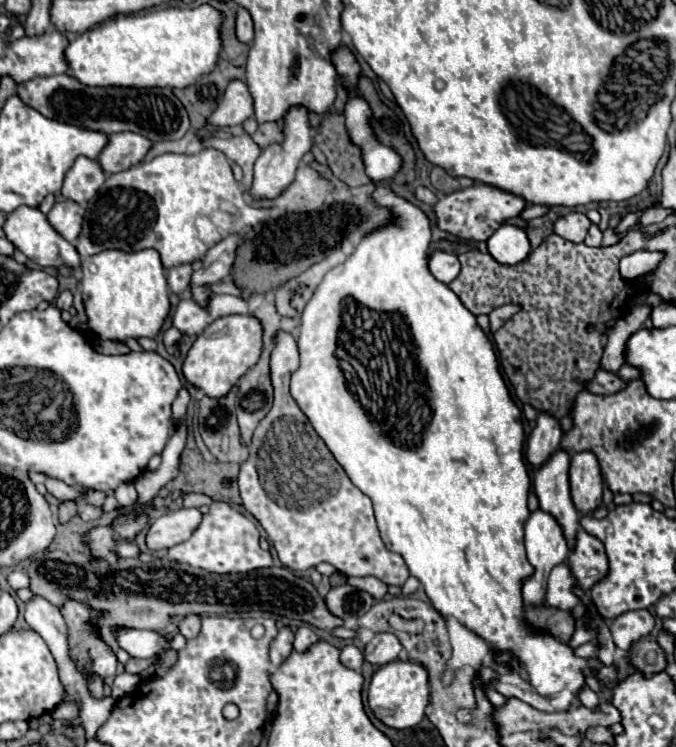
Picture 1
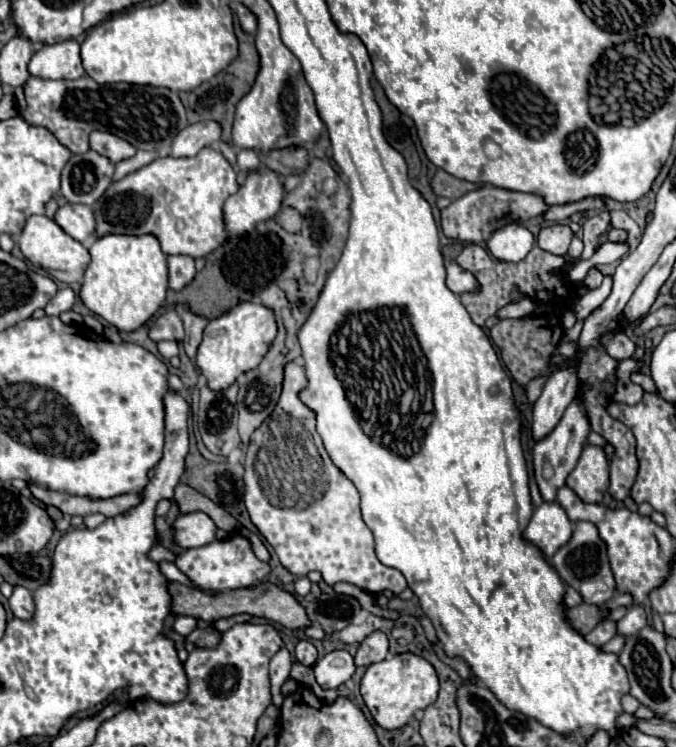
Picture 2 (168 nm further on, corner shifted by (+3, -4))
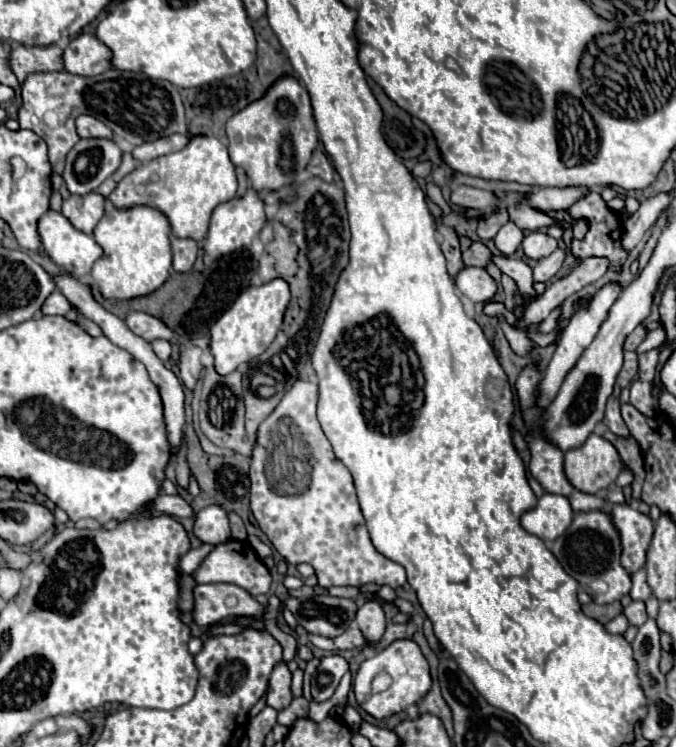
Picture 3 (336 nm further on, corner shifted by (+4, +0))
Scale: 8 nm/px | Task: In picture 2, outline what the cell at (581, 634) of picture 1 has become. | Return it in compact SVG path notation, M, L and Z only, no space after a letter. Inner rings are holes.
M605 620L605 622L597 624L597 626L585 636L585 640L591 642L591 644L595 644L595 646L603 646L603 644L607 644L615 634L617 634L617 622Z

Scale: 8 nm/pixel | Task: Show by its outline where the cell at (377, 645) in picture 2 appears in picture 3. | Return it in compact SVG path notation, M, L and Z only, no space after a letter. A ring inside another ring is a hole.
M366 592L366 602L362 608L358 608L356 620L366 638L366 646L376 646L384 636L386 616L382 604L374 598L374 592Z

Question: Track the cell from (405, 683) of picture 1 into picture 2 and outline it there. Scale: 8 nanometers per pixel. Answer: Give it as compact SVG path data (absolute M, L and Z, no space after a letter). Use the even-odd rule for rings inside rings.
M413 652L395 654L377 664L371 664L367 666L361 678L363 702L369 708L373 720L385 730L395 730L405 726L409 718L415 716L417 710L423 710L429 704L433 704L433 700L437 700L437 692L439 692L439 680L435 668L425 658Z

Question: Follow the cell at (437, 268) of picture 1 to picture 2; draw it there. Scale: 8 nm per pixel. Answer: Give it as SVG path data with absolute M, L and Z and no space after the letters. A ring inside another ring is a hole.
M447 264L447 286L455 294L477 292L479 290L477 278L471 272L463 270L459 264Z

